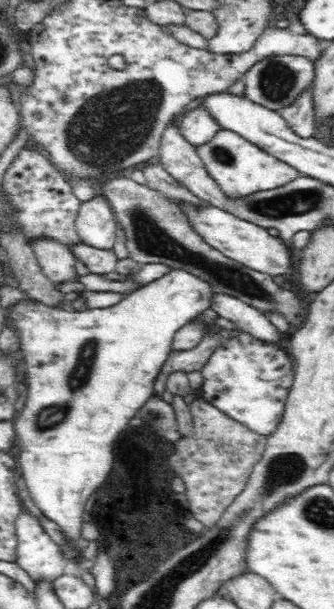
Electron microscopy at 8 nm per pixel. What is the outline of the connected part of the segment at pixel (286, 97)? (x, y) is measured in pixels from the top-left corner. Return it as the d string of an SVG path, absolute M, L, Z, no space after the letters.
M298 56L273 57L258 64L246 74L244 95L252 102L266 106L269 110L280 111L284 106L290 106L300 91L312 85L315 78L315 64L308 58Z

